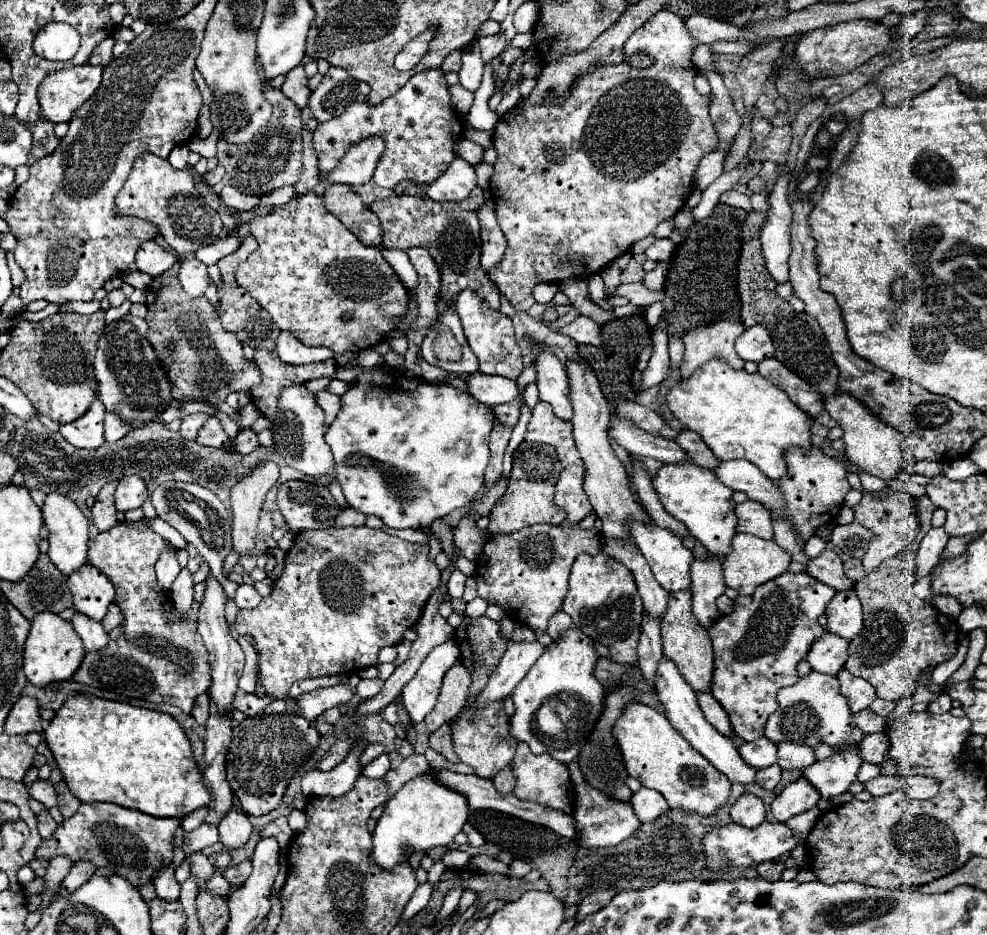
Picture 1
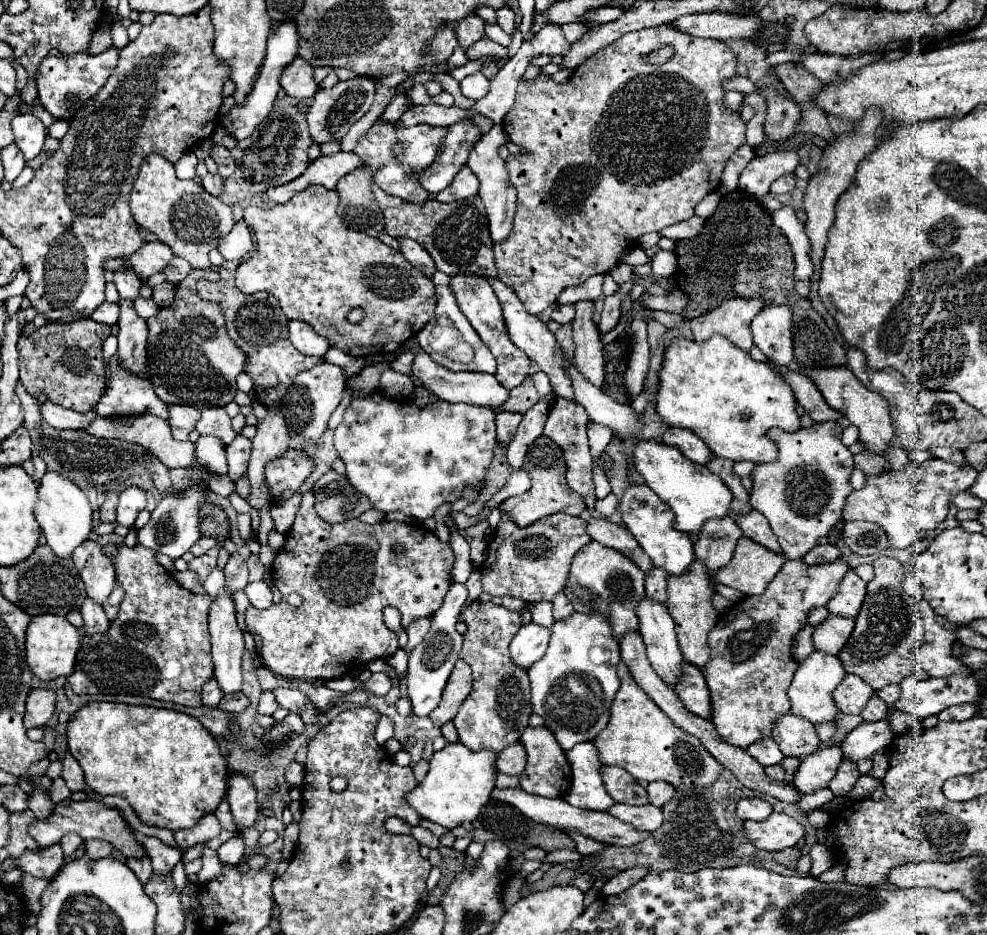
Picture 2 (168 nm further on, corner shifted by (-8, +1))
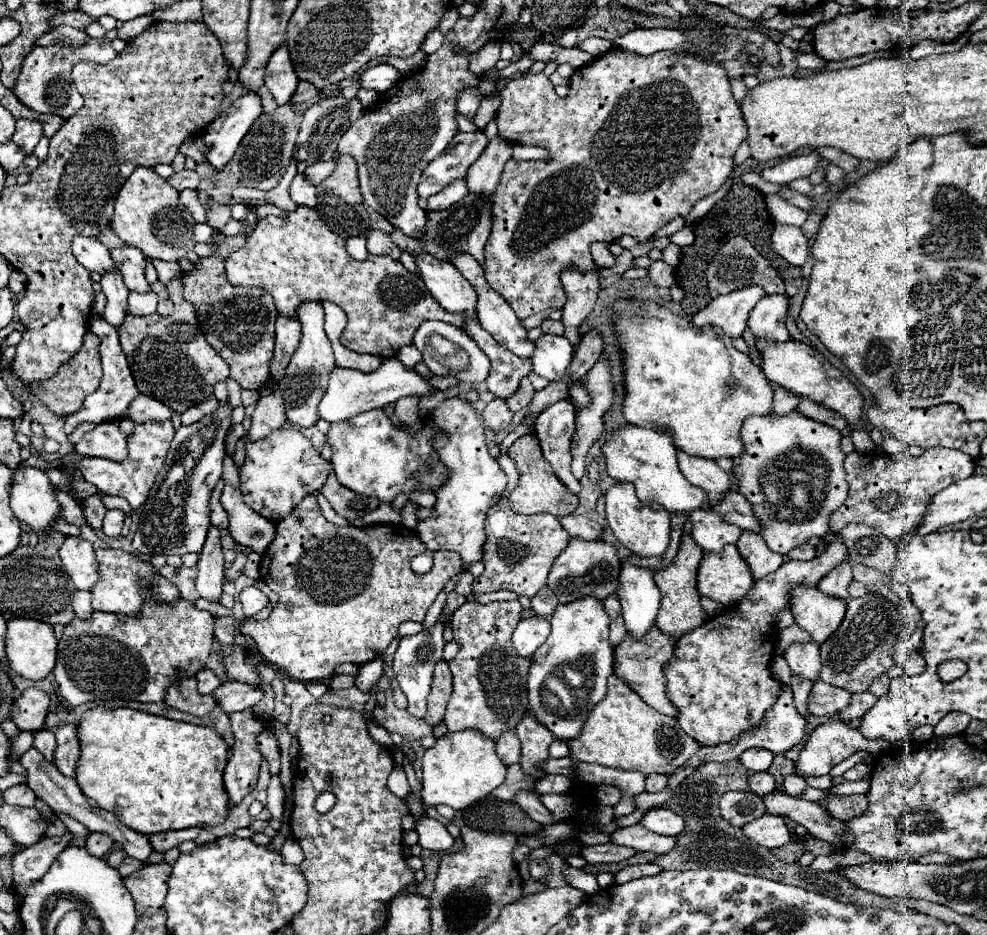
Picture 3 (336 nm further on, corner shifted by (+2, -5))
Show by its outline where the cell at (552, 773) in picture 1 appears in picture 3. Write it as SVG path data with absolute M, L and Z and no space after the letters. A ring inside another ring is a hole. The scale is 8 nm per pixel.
M525 712L521 722L517 724L517 736L521 740L521 766L523 772L531 774L533 778L541 778L543 772L537 770L537 764L547 760L547 748L555 740L555 736L549 732L547 726L543 726L533 712Z

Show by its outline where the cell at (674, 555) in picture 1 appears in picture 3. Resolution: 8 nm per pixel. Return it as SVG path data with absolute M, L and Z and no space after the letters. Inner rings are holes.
M617 482L605 492L605 510L609 528L625 548L641 558L663 556L669 544L669 512L665 512L663 508L653 510L651 506L643 504L635 494L633 484L629 482Z

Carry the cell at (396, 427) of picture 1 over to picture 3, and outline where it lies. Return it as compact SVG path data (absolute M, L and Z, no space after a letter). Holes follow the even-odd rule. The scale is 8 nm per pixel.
M369 410L351 420L331 424L327 434L327 442L333 448L333 470L337 480L363 496L375 496L381 502L393 502L399 492L411 490L435 490L445 482L447 468L441 466L437 454L431 446L433 440L433 426L425 424L419 434L411 436L401 428L395 428L385 412Z

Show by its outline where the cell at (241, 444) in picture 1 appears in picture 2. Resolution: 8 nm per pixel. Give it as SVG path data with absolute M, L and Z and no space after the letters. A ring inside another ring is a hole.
M237 434L237 438L227 446L227 462L229 462L229 478L235 482L247 472L247 462L251 456L251 440L243 434Z

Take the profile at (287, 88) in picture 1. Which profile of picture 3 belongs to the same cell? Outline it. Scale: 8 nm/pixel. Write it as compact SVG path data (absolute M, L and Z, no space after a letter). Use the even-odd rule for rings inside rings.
M279 46L265 68L265 86L273 94L277 104L287 104L297 88L297 74L293 70L293 64L289 60L289 52L285 46Z

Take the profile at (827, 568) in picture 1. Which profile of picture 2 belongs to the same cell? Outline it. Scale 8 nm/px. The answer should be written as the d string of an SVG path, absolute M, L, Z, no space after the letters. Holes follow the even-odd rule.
M825 544L825 546L815 546L811 552L807 552L803 562L809 566L819 566L819 564L827 564L827 562L831 564L839 558L841 558L841 550L837 546Z

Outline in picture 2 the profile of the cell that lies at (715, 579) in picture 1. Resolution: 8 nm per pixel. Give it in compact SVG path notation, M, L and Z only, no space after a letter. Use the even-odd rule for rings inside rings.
M731 516L713 518L703 526L703 534L695 542L695 558L707 568L707 574L713 578L721 568L725 568L733 556L737 540L743 536L739 526Z

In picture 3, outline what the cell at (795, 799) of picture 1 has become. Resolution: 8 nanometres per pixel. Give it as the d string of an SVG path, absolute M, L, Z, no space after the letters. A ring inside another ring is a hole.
M839 714L829 718L829 722L817 726L813 730L813 734L809 736L807 744L803 746L801 750L801 756L799 756L799 762L797 762L797 774L799 776L821 776L821 774L829 774L829 770L843 762L845 758L849 758L851 754L863 750L863 752L869 752L869 754L881 754L883 750L889 750L891 748L891 742L887 740L871 740L871 738L865 738L859 728L853 728L849 722L845 722Z

